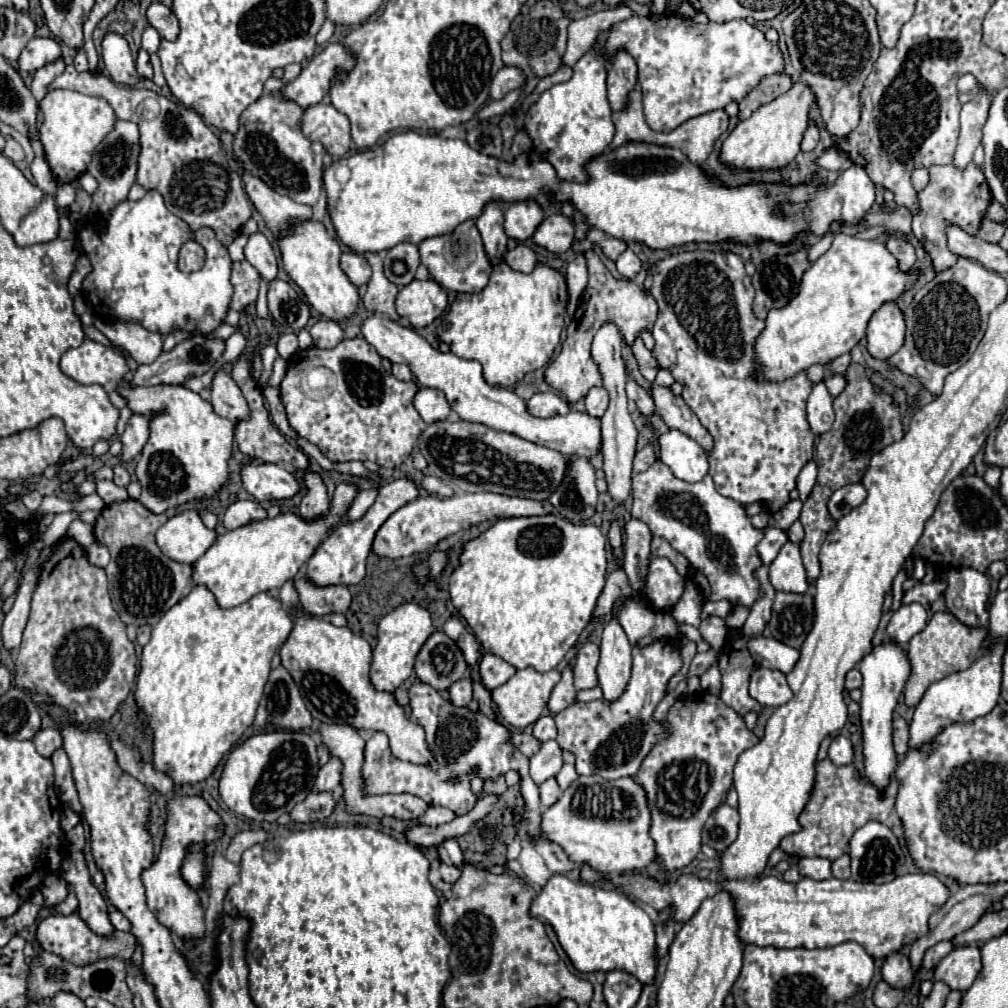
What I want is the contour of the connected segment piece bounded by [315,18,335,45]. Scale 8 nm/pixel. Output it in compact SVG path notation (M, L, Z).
M327 18L327 20L325 20L325 24L323 24L323 28L321 28L315 36L317 45L329 42L331 36L333 36L333 30L335 30L335 24Z

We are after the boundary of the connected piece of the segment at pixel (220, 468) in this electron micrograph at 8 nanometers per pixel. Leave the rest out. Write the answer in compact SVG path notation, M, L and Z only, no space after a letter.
M119 386L119 392L127 398L129 408L137 414L157 412L159 408L165 414L151 420L151 436L141 452L141 458L135 466L135 476L141 484L139 502L151 510L153 514L165 514L167 510L179 508L191 500L213 498L229 480L229 458L233 452L233 428L235 424L219 414L215 414L213 406L205 402L199 394L183 388L183 386L151 386L151 388L127 388Z

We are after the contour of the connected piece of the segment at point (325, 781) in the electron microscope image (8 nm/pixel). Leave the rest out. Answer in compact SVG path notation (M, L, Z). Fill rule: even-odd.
M331 756L327 764L321 766L317 780L315 780L315 790L327 790L341 794L341 778L343 778L343 762L337 756Z

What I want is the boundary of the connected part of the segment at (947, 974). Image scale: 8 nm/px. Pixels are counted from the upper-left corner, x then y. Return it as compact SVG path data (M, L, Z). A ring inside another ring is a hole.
M979 946L953 948L933 970L937 982L945 982L951 990L965 992L981 972Z

